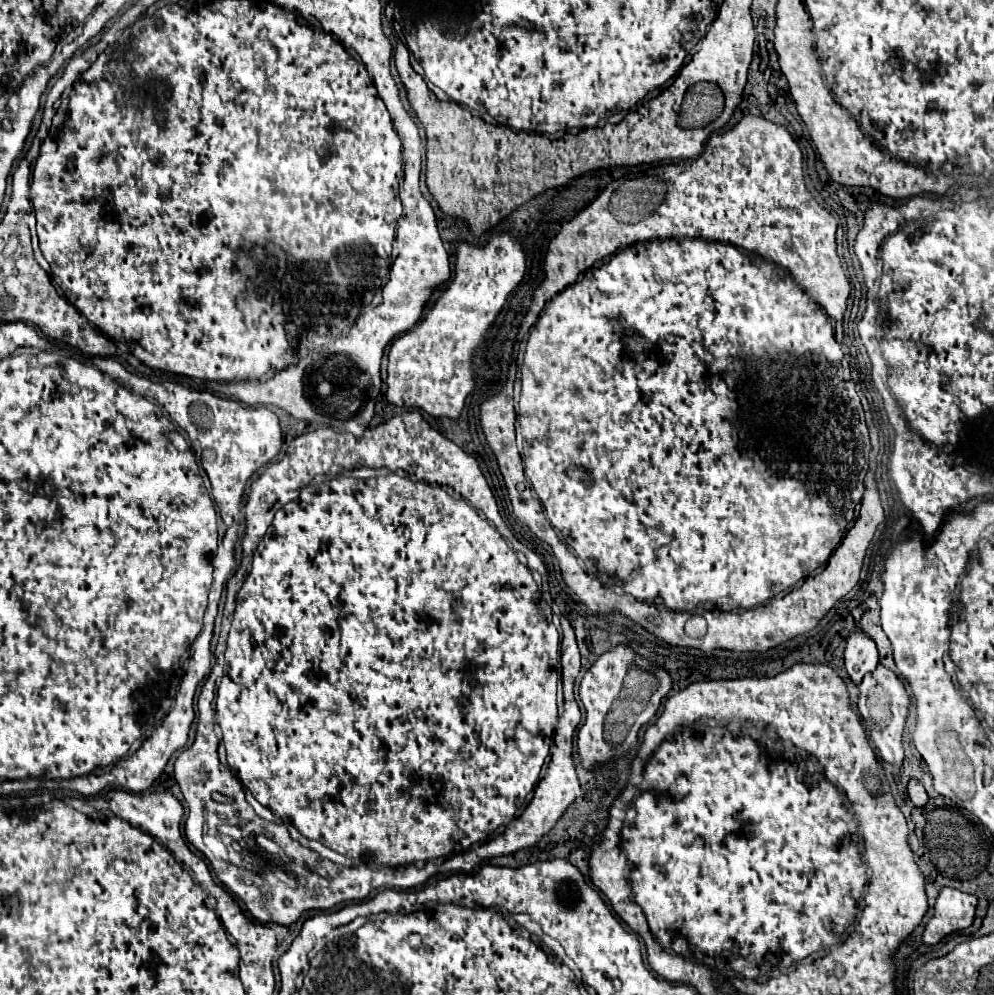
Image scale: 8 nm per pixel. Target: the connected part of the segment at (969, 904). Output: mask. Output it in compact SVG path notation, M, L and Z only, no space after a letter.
M947 886L941 888L935 900L933 918L929 918L929 922L925 924L923 942L931 946L931 944L937 944L947 934L953 934L971 926L975 916L975 906L977 906L975 896Z

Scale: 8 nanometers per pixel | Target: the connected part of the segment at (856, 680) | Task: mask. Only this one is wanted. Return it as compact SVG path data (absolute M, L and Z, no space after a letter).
M863 632L851 634L845 648L845 670L851 682L859 686L863 682L863 676L877 668L877 662L879 662L879 654L875 642L867 638Z

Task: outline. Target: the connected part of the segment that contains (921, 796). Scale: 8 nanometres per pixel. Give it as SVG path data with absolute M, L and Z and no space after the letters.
M909 782L907 790L909 790L909 798L911 798L911 802L913 802L915 806L921 808L921 806L925 806L925 804L929 802L929 796L927 796L925 788L923 788L919 782Z

